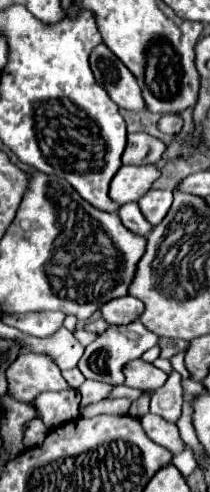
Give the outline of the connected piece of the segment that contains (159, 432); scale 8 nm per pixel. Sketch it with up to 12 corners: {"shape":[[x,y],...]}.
{"shape":[[152,413],[142,427],[152,441],[180,453],[184,441],[178,427]]}

